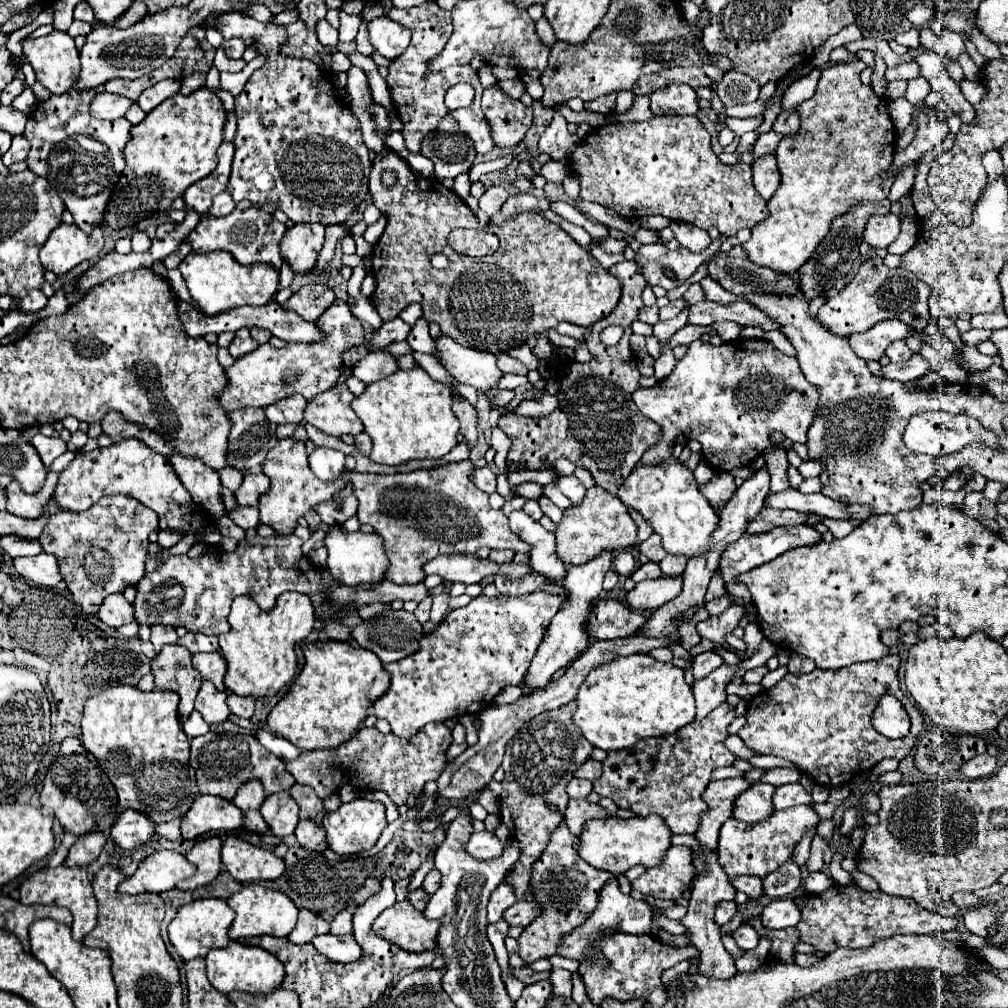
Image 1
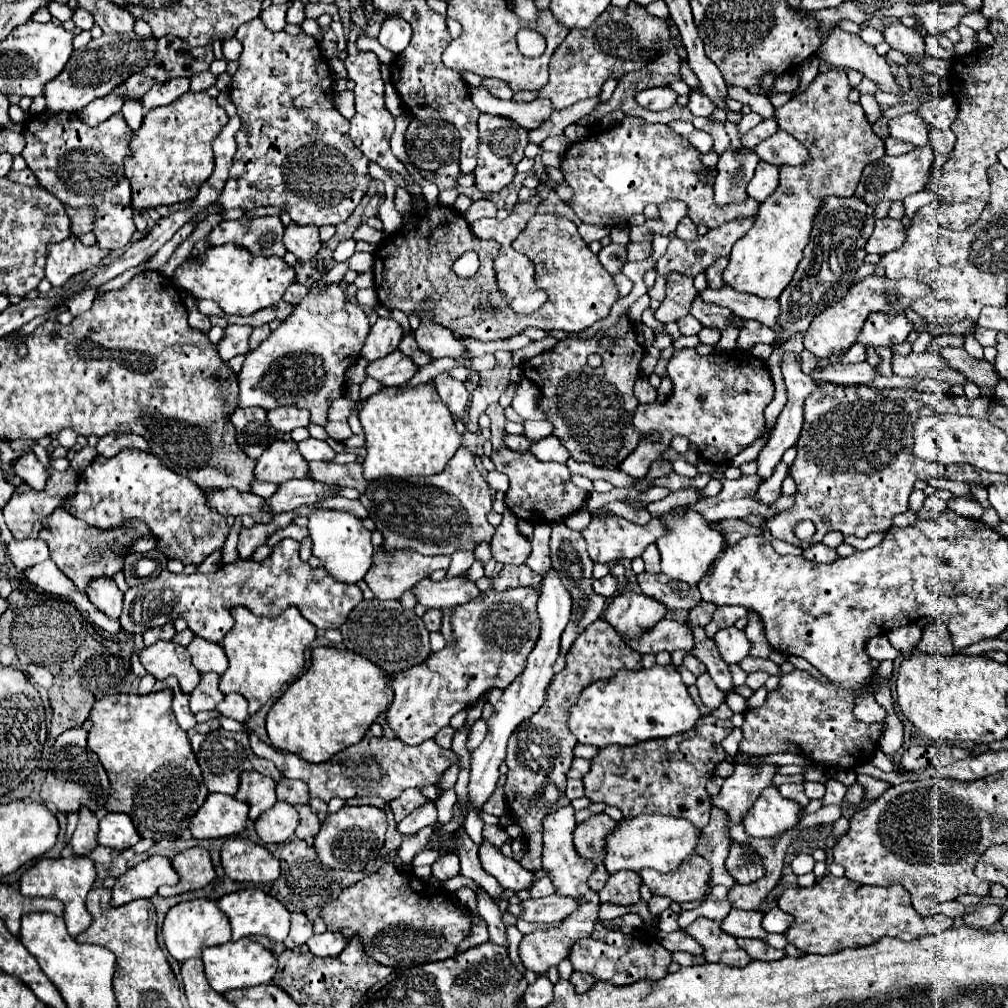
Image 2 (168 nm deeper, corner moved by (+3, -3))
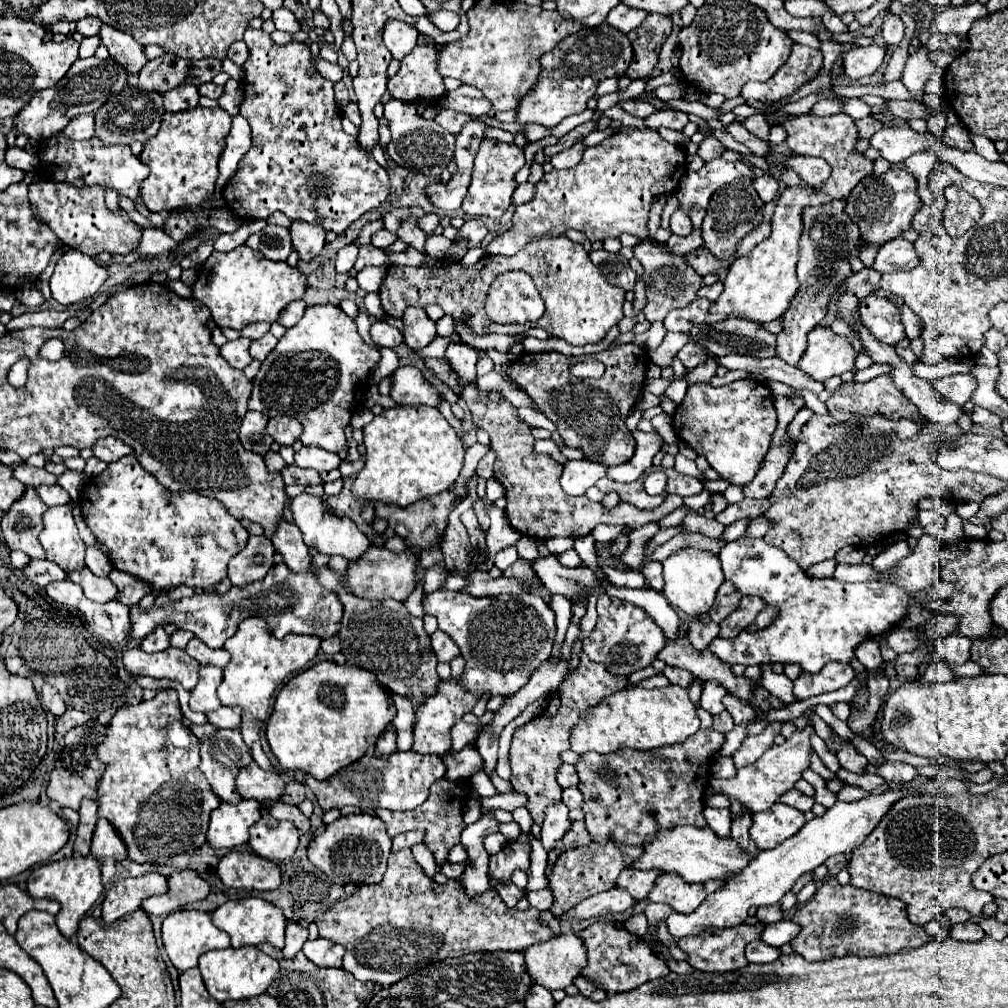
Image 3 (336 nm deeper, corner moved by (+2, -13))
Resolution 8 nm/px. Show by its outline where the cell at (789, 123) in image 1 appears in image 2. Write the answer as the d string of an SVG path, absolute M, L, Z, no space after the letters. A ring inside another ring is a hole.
M778 131L772 137L760 141L754 147L756 155L762 161L768 161L772 165L800 165L808 159L808 151L786 131Z

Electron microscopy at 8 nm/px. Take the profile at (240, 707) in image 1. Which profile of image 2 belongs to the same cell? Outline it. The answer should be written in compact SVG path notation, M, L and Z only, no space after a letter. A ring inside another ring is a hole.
M232 693L232 695L226 695L226 699L216 707L224 717L230 717L230 719L236 719L236 721L246 721L248 717L248 703L244 701L242 695L238 693Z

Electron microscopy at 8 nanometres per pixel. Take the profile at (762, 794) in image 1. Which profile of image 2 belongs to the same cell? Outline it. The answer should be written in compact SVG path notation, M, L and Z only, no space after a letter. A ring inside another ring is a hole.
M770 785L744 815L742 825L750 837L774 837L790 831L796 825L800 811L800 805L780 797L778 789Z

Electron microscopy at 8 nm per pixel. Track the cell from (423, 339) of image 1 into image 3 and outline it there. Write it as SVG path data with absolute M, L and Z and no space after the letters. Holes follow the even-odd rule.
M367 293L365 295L365 309L369 315L373 315L377 321L383 321L385 319L385 311L379 303L379 295L377 293Z

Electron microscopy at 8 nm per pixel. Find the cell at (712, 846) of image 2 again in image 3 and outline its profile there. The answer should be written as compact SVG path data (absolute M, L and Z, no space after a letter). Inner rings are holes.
M705 807L705 819L707 825L717 831L717 835L729 835L729 823L731 823L731 813L729 809L717 809L717 807Z

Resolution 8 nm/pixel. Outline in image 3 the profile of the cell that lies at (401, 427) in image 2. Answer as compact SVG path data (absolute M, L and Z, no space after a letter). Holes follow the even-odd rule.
M391 407L365 429L367 461L353 483L353 497L407 507L447 491L463 469L465 447L447 419L429 407Z

